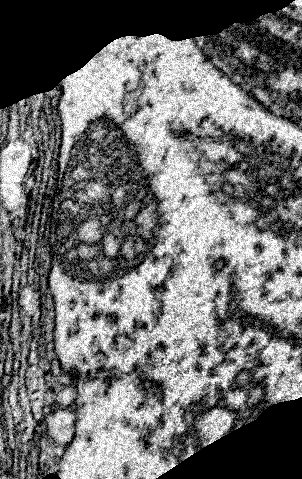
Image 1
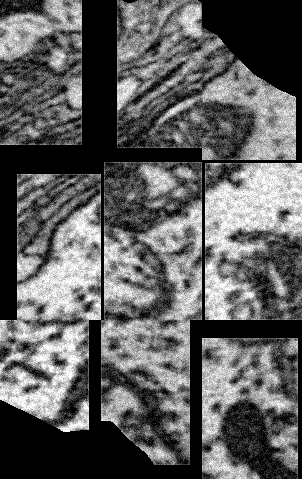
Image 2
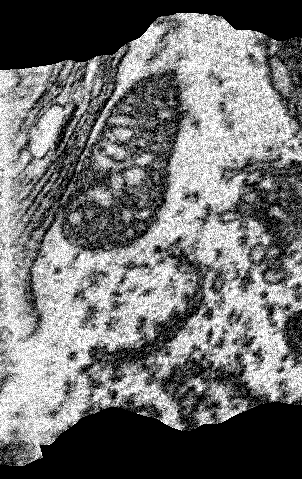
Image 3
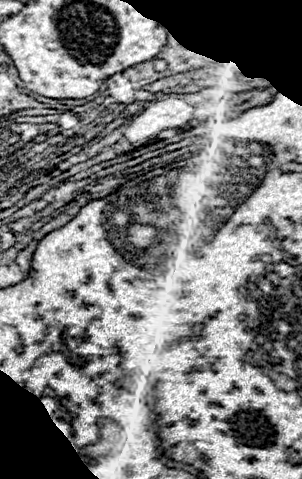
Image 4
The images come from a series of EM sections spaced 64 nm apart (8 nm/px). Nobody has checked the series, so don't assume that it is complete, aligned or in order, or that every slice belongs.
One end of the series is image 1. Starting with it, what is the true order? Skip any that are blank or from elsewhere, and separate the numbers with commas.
1, 4, 3, 2

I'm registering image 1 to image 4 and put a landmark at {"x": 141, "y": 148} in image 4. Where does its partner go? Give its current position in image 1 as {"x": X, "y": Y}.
{"x": 28, "y": 203}

